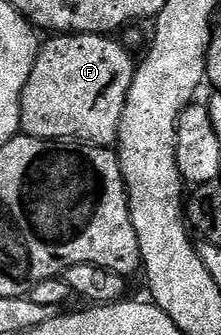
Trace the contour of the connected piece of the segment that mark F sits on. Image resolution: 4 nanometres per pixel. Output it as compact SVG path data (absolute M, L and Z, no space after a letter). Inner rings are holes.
M63 32L58 36L51 38L42 43L39 47L39 55L33 64L33 72L29 72L29 80L25 84L25 92L21 96L21 116L19 117L19 125L22 133L27 134L31 138L45 138L48 140L78 140L83 144L92 146L106 146L108 148L116 145L119 136L119 125L121 124L121 112L125 112L125 100L129 96L129 88L133 84L133 76L135 75L136 59L131 59L131 54L119 42L114 42L114 37L105 34L77 34L74 32Z

